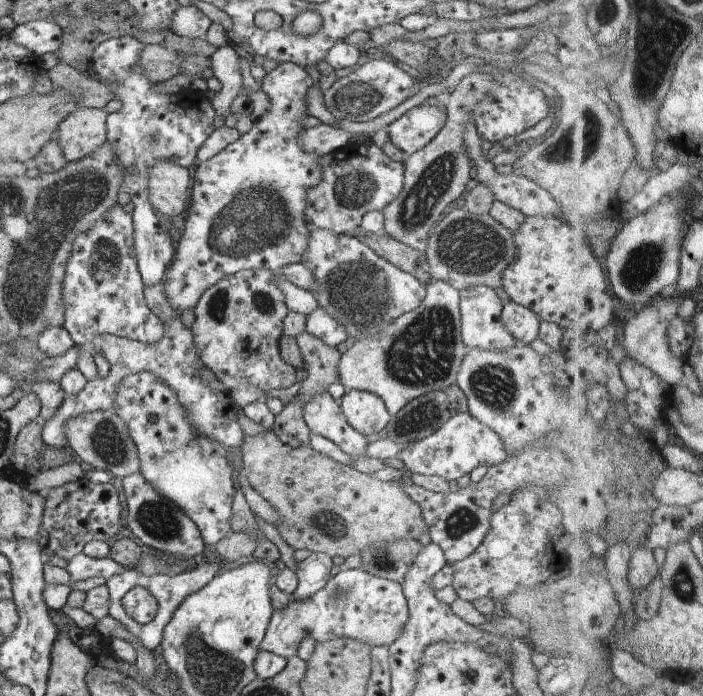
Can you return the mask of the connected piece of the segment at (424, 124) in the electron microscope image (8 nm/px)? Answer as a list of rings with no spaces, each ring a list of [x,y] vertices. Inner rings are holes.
[[[438,100],[430,101],[411,108],[389,124],[386,131],[393,144],[412,154],[424,148],[444,128],[446,121],[447,109],[439,108]]]

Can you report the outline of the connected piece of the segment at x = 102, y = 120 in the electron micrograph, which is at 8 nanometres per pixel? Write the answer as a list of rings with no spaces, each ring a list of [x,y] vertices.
[[[80,107],[59,124],[58,144],[67,163],[79,161],[104,144],[107,116],[104,109]]]

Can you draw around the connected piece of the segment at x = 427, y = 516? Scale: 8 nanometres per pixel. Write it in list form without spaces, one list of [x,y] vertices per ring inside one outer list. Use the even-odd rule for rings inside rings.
[[[396,480],[407,495],[421,508],[427,530],[434,542],[440,545],[448,563],[461,561],[470,556],[482,544],[486,533],[490,528],[492,510],[484,508],[482,504],[476,504],[476,486],[471,484],[458,492],[435,493],[424,487],[412,485],[405,487],[400,480]]]

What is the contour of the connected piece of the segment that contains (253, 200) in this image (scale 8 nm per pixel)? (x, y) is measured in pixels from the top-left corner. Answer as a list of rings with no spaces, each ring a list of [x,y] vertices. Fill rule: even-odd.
[[[280,63],[272,71],[266,73],[261,89],[270,97],[270,109],[261,119],[254,122],[254,126],[248,133],[241,135],[240,140],[229,144],[226,148],[222,148],[220,153],[206,161],[202,161],[198,168],[196,168],[192,193],[190,194],[190,207],[187,208],[188,216],[184,224],[185,228],[181,233],[176,253],[173,256],[172,262],[169,264],[168,270],[165,272],[165,278],[163,280],[163,291],[166,300],[176,313],[181,314],[182,312],[186,312],[186,310],[195,308],[200,297],[206,292],[206,289],[214,286],[214,284],[222,280],[225,276],[242,272],[243,269],[270,269],[270,272],[278,274],[280,268],[284,265],[301,262],[309,239],[309,232],[312,228],[305,221],[305,194],[309,191],[310,187],[320,182],[322,174],[319,168],[319,160],[324,158],[324,155],[305,153],[297,141],[297,134],[305,129],[302,127],[301,120],[307,116],[306,94],[310,86],[312,86],[312,79],[308,75],[308,71],[296,63]]]

